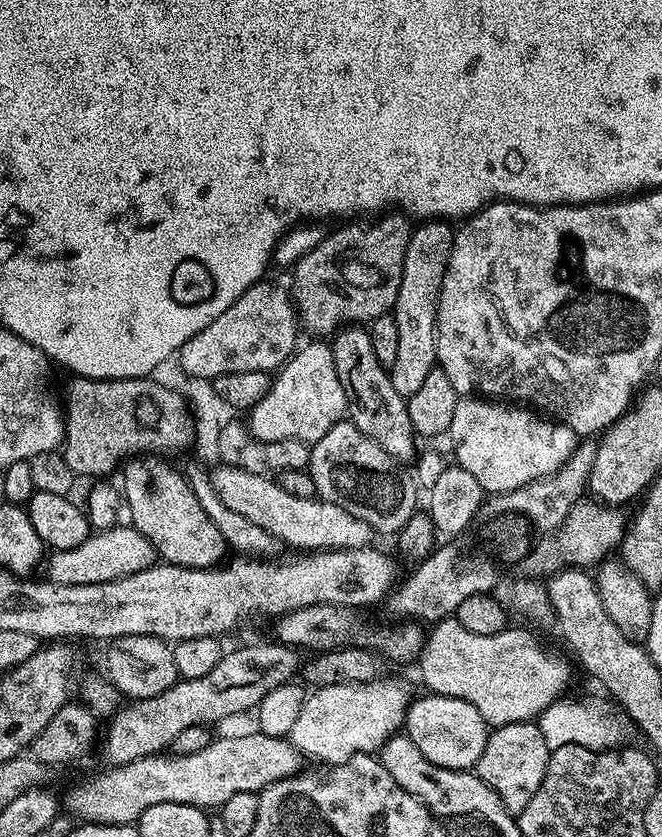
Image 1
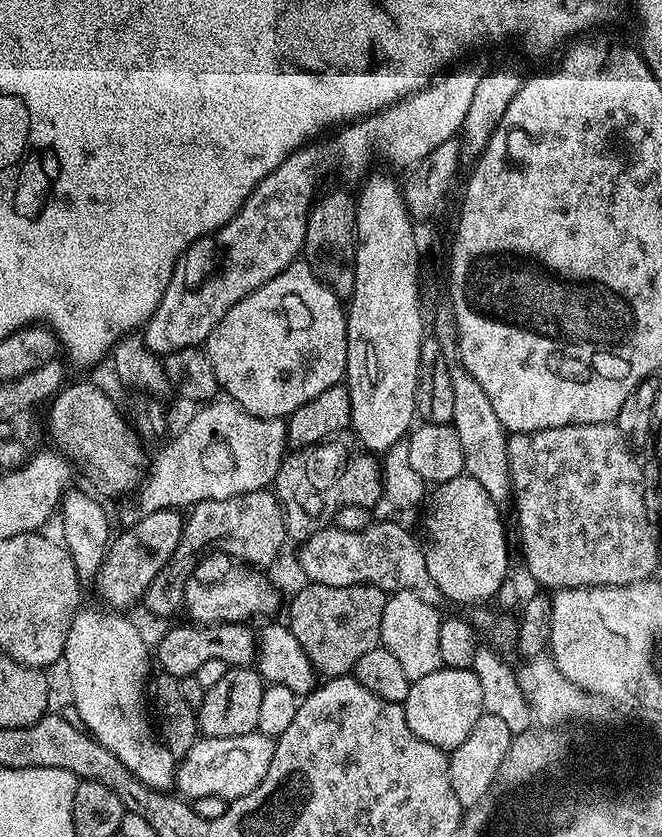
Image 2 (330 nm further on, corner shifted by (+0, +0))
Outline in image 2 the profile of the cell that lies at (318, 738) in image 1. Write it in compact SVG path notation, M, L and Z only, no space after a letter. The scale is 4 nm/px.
M254 731L234 738L204 736L196 745L179 757L175 765L175 791L189 801L198 798L222 798L229 802L242 798L266 778L274 758L276 742L273 737Z

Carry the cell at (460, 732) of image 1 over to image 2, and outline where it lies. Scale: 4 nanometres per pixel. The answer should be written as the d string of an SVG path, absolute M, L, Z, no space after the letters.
M445 668L434 670L434 674L426 674L426 678L413 680L410 690L404 699L406 726L422 738L422 742L430 742L430 746L438 746L451 750L462 746L474 730L478 718L485 715L482 702L481 683L471 668Z

